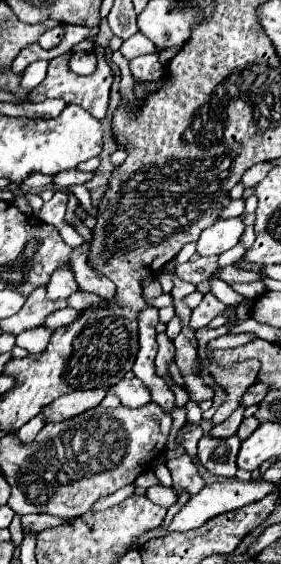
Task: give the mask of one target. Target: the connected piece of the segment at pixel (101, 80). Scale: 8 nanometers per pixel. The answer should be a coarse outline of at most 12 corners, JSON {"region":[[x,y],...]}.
{"region":[[96,48],[90,76],[70,72],[70,54],[50,60],[28,102],[62,98],[104,120],[114,72]]}

